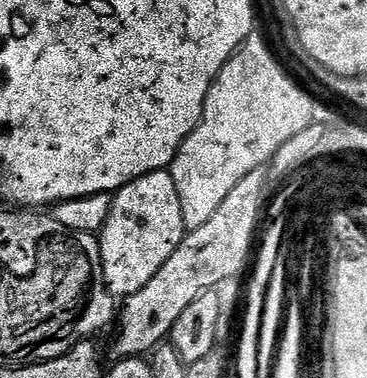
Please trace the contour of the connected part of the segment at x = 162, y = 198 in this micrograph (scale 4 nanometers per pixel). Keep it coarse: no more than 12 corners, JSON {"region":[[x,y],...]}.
{"region":[[169,170],[113,192],[100,232],[111,295],[160,273],[187,233]]}

